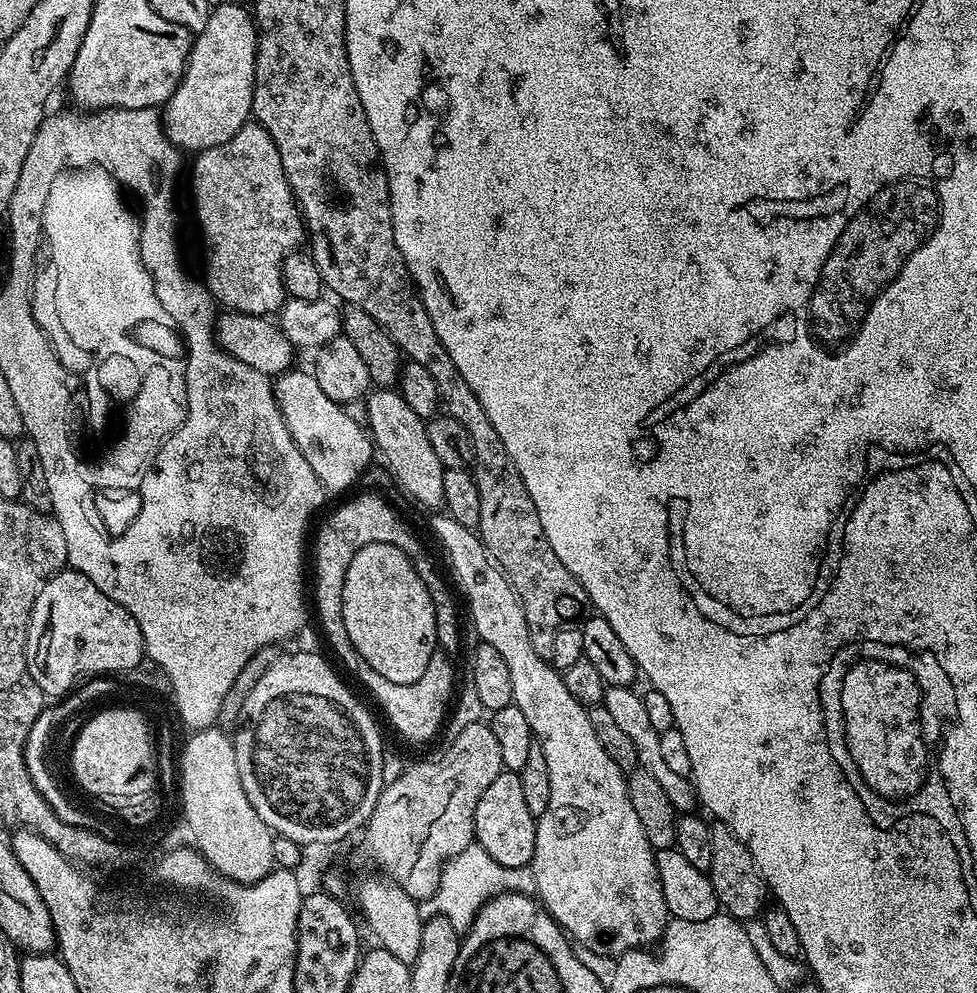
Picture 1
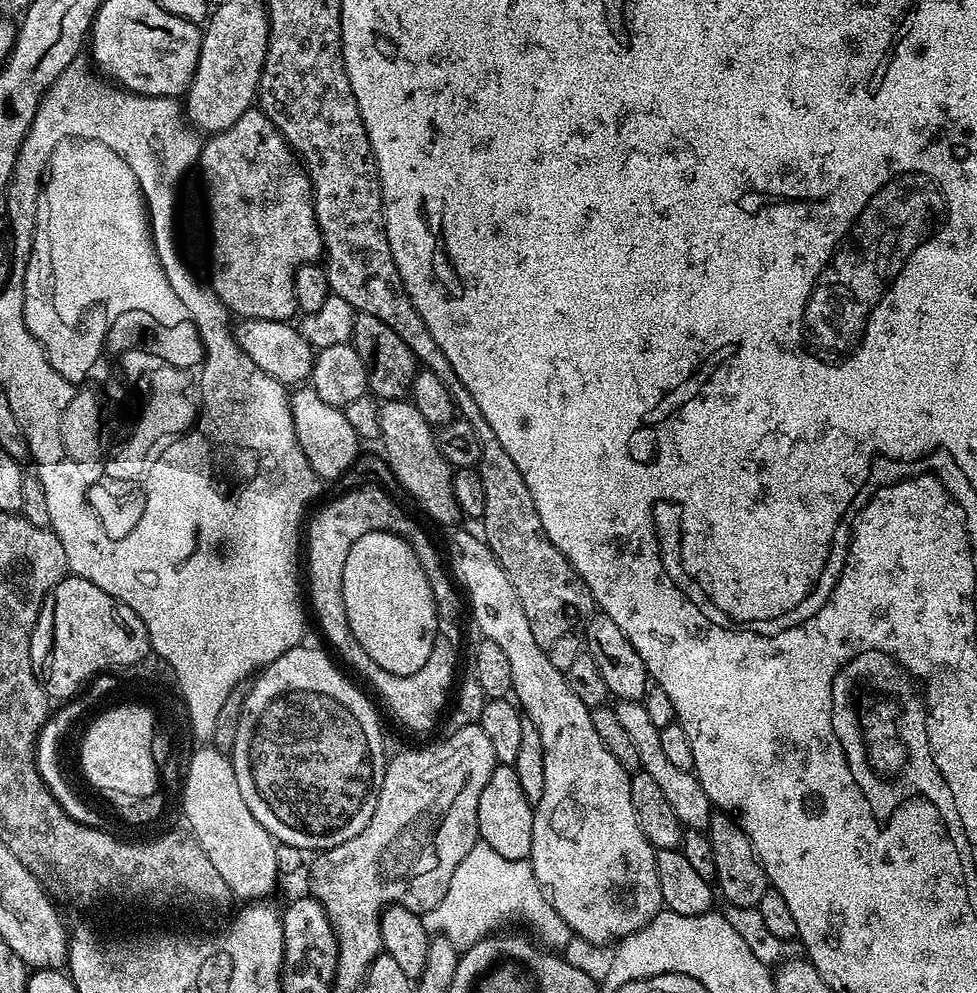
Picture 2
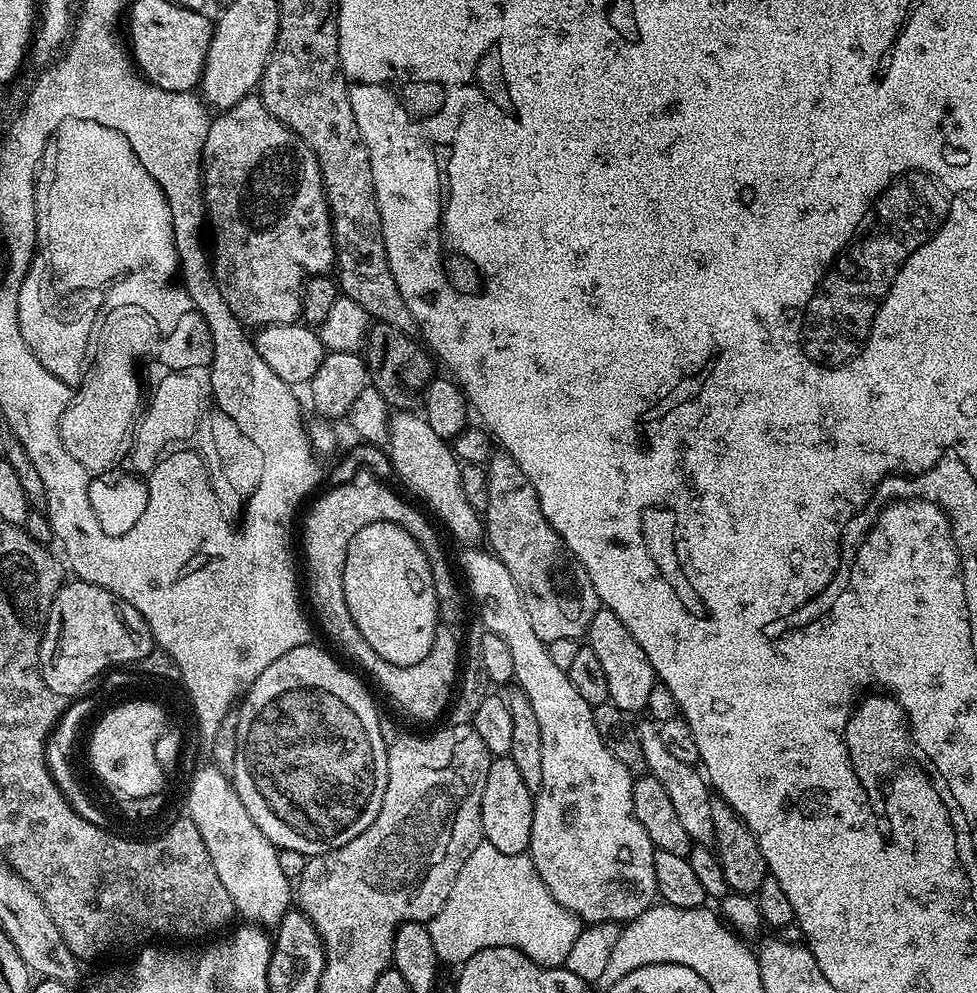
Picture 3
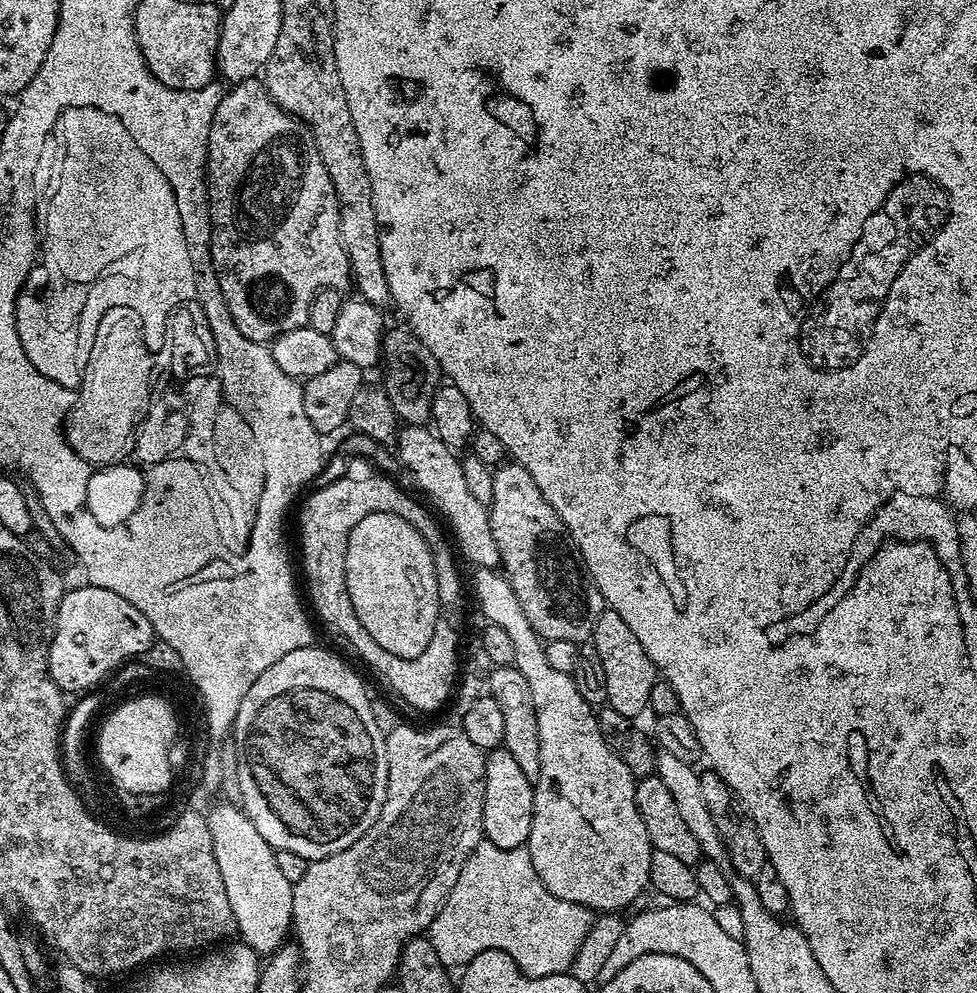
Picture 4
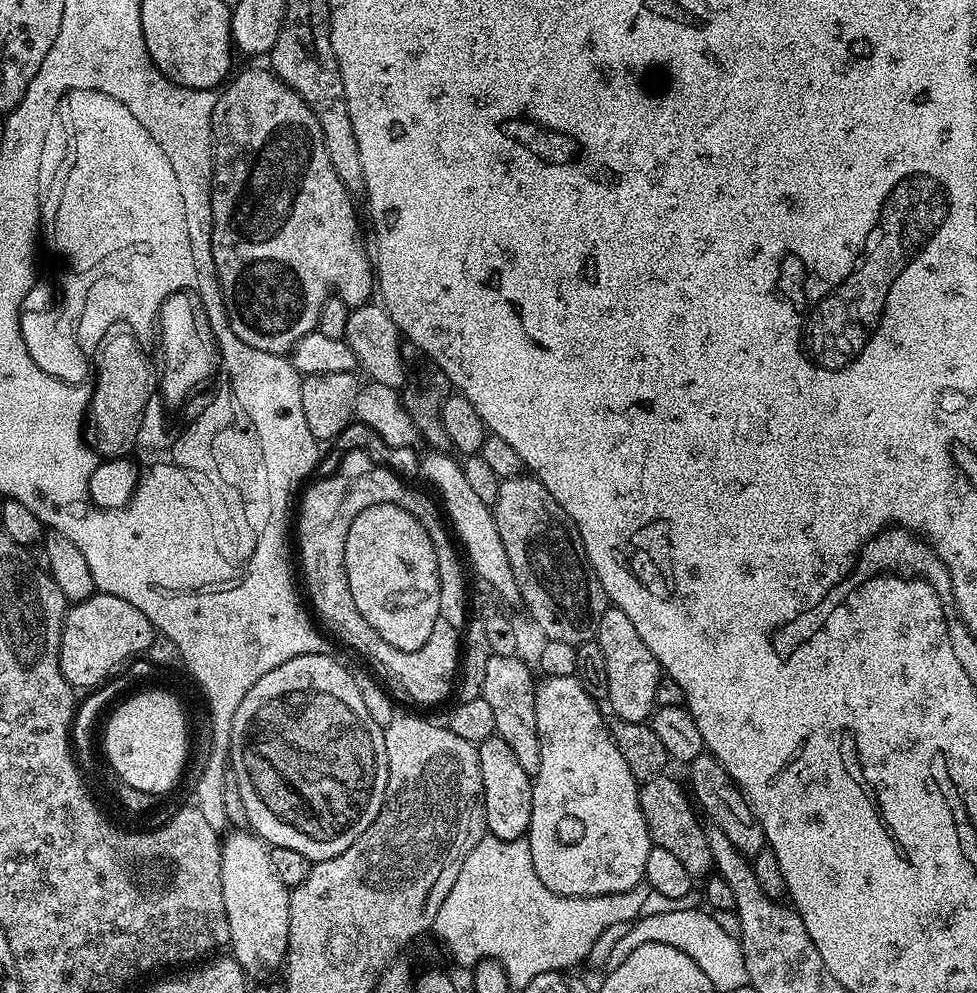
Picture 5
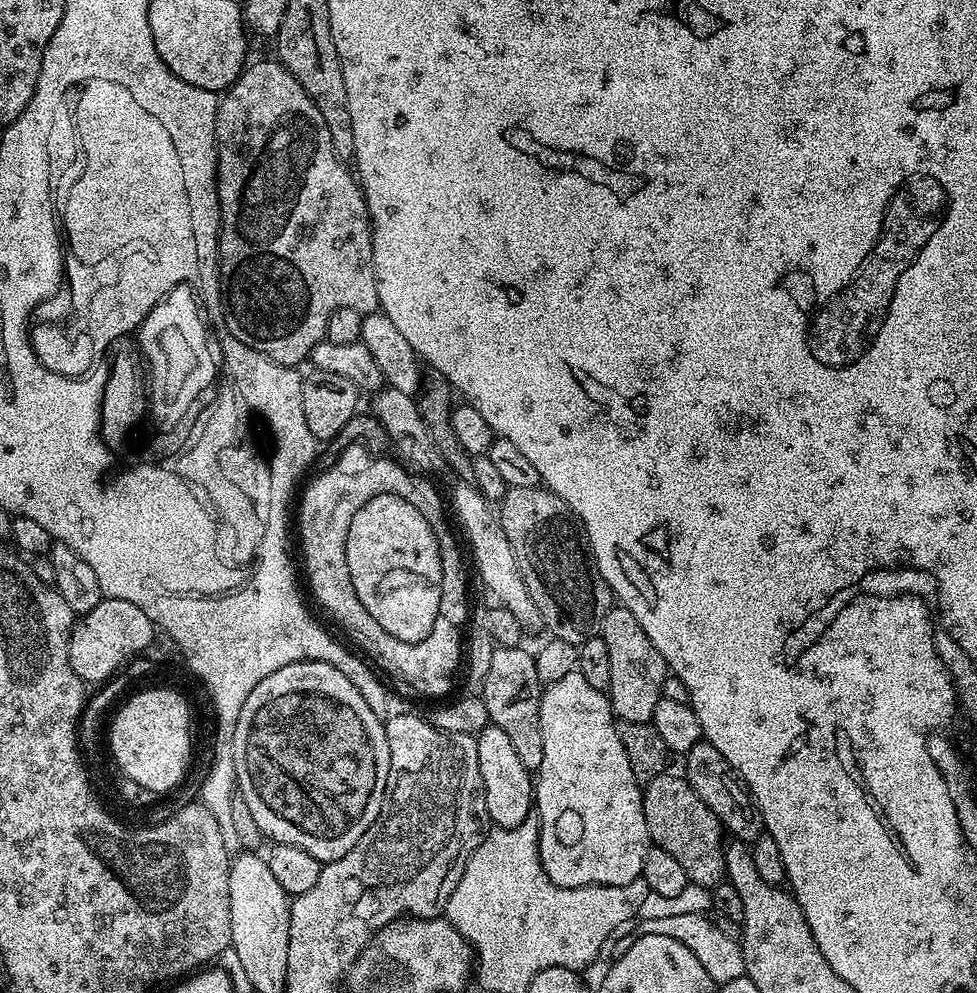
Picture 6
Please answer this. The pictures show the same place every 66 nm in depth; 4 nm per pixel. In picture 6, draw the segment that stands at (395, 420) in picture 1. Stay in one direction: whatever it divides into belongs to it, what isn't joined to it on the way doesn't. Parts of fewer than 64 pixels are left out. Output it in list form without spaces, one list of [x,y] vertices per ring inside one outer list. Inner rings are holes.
[[[457,483],[452,492],[450,508],[456,511],[460,524],[464,527],[464,536],[472,547],[472,560],[476,563],[476,572],[484,583],[484,588],[493,596],[499,607],[510,610],[518,626],[522,626],[525,633],[541,631],[544,628],[542,610],[538,610],[534,598],[530,598],[530,590],[526,590],[526,578],[522,578],[522,570],[518,570],[518,558],[514,558],[514,550],[510,547],[510,538],[506,538],[506,530],[502,530],[497,509],[485,500],[475,486]]]

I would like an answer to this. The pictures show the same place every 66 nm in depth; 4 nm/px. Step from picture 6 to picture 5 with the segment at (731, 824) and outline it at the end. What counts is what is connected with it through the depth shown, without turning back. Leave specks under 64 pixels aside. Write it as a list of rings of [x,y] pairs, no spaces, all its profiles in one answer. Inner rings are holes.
[[[705,754],[694,758],[692,763],[687,765],[686,772],[688,772],[689,782],[692,783],[690,792],[695,803],[699,805],[702,812],[702,807],[704,807],[703,815],[709,816],[707,819],[710,823],[718,826],[718,830],[722,830],[722,834],[726,834],[726,838],[730,838],[730,842],[734,842],[735,848],[741,854],[749,858],[757,856],[766,847],[764,831],[758,818],[752,813],[752,807],[740,793],[740,787],[732,781],[730,774],[722,766],[722,762],[718,762],[711,754]]]

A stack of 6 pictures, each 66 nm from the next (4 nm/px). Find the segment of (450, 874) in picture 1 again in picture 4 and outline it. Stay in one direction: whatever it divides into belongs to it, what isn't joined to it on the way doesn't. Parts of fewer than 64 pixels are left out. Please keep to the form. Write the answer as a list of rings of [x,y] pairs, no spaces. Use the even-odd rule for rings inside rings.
[[[481,839],[480,845],[466,858],[462,874],[458,874],[458,882],[454,882],[454,890],[450,890],[426,935],[434,950],[438,950],[438,958],[442,958],[449,970],[463,969],[464,965],[483,952],[505,952],[514,958],[526,976],[558,976],[571,969],[574,954],[578,954],[578,946],[582,946],[586,934],[590,934],[593,919],[592,909],[566,902],[546,890],[534,870],[527,847],[503,848]]]

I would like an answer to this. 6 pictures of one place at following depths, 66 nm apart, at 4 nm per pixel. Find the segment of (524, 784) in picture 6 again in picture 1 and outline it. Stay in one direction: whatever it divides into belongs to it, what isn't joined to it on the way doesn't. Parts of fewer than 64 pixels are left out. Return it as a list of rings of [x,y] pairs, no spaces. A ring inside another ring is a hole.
[[[502,771],[498,774],[498,778],[494,778],[494,782],[490,782],[490,786],[486,786],[486,794],[482,794],[482,798],[478,798],[478,806],[474,810],[475,843],[480,844],[482,850],[486,850],[486,854],[490,854],[490,858],[494,858],[494,862],[500,862],[502,866],[528,868],[534,854],[536,821],[537,817],[532,816],[526,806],[526,797],[522,794],[520,773]]]

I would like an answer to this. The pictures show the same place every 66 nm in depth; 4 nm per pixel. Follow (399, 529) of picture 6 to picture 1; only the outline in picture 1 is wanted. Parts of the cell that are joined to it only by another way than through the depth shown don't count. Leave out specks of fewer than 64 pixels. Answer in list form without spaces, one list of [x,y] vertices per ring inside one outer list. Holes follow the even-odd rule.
[[[370,542],[350,558],[346,582],[342,586],[342,622],[346,626],[346,634],[350,634],[354,650],[358,650],[358,654],[362,654],[368,665],[382,674],[382,678],[390,678],[390,682],[395,684],[418,682],[426,666],[430,666],[430,658],[438,652],[434,602],[410,558],[406,558],[402,549],[393,544]]]

